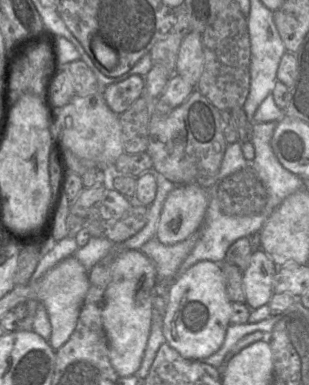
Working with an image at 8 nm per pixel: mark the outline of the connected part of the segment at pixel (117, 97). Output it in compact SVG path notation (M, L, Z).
M133 75L126 80L111 84L102 89L104 99L109 108L121 115L144 94L144 77Z

